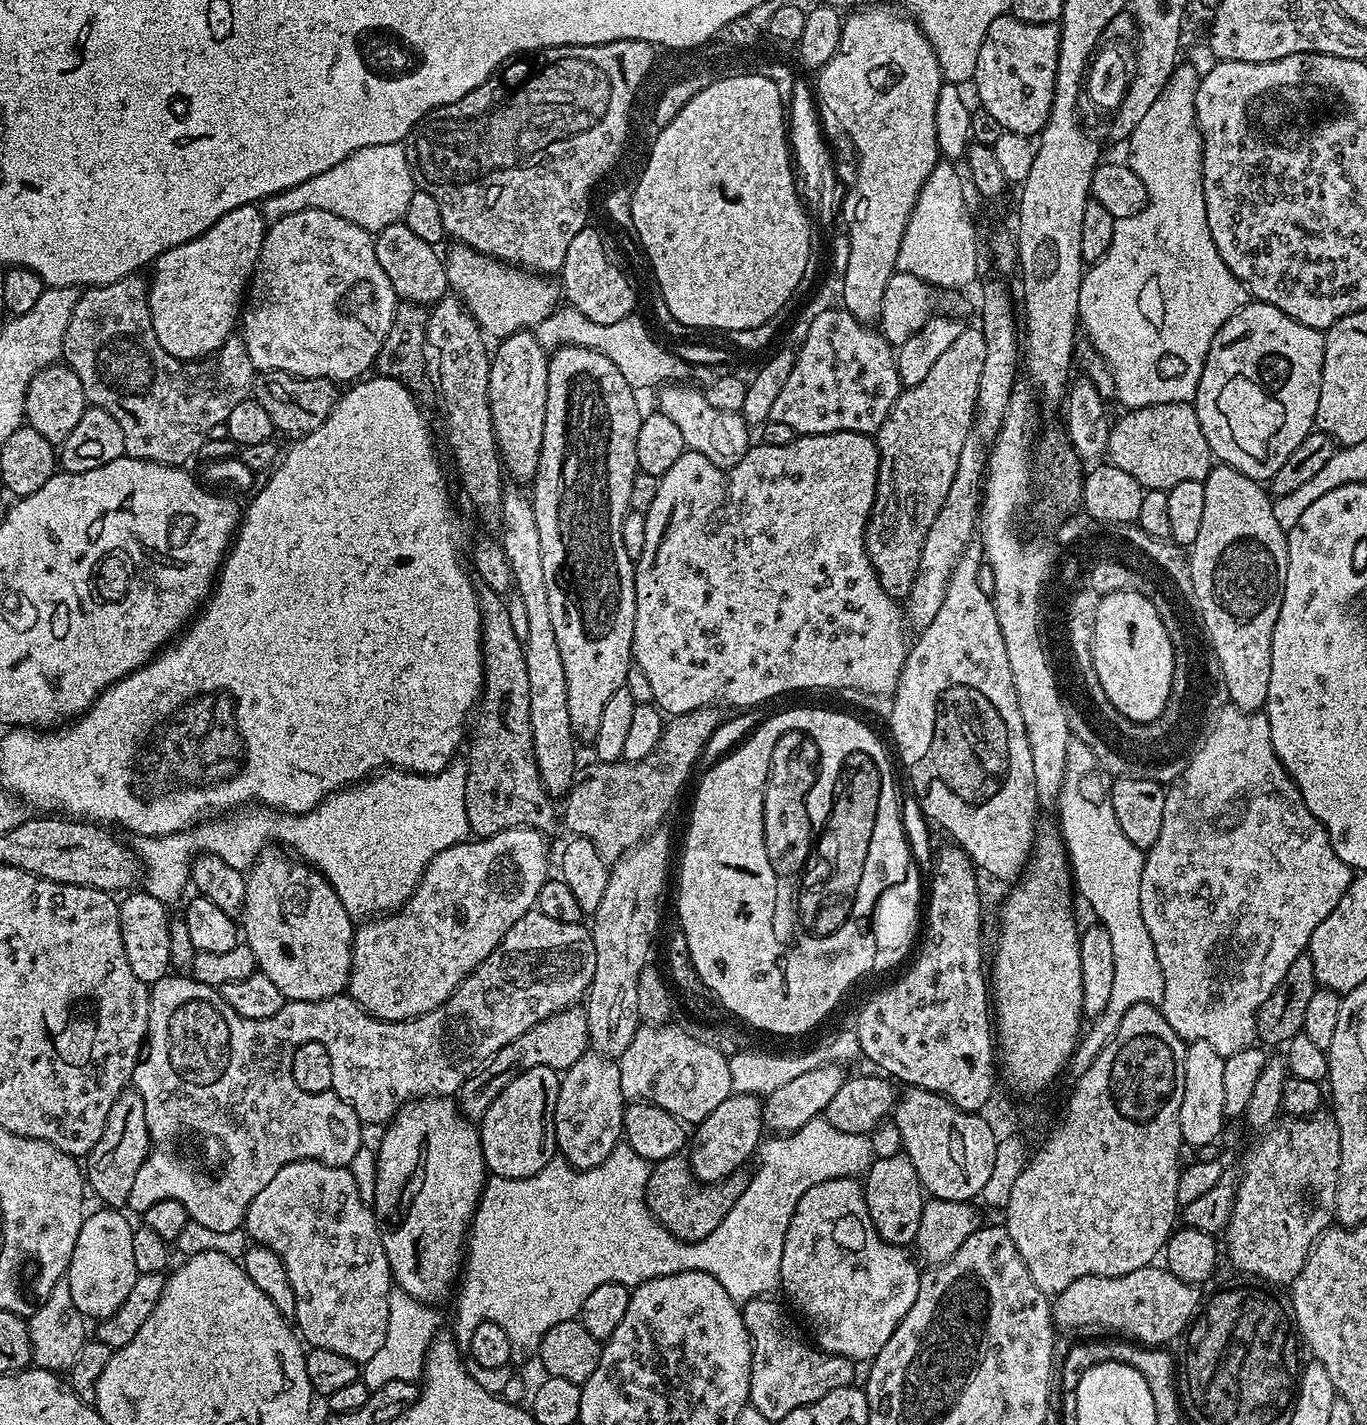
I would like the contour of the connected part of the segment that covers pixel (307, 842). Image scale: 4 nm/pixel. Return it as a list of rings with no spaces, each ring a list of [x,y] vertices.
[[[457,758],[443,768],[440,772],[435,772],[433,776],[421,776],[419,772],[406,772],[399,768],[388,768],[381,770],[366,780],[360,781],[359,784],[349,784],[347,788],[339,788],[336,792],[332,792],[321,804],[310,809],[308,812],[277,812],[274,808],[266,808],[263,806],[241,806],[231,813],[232,816],[228,821],[220,820],[224,818],[212,818],[207,822],[201,822],[188,829],[187,832],[175,832],[169,836],[141,836],[139,837],[138,855],[142,865],[142,888],[143,891],[149,892],[154,898],[158,898],[165,906],[171,905],[171,900],[176,900],[184,892],[184,887],[189,887],[192,878],[192,862],[197,856],[207,854],[222,858],[222,862],[226,862],[226,866],[234,866],[241,870],[251,869],[255,864],[260,853],[265,851],[268,836],[272,840],[278,840],[285,844],[299,859],[305,864],[311,864],[312,867],[319,870],[330,882],[330,886],[334,886],[334,894],[338,894],[338,898],[342,898],[342,906],[346,906],[346,910],[353,918],[375,918],[381,914],[395,912],[396,909],[403,906],[409,898],[414,894],[414,890],[420,885],[422,874],[426,870],[426,866],[430,866],[430,862],[438,854],[442,854],[442,850],[446,850],[455,844],[463,844],[469,839],[470,829],[468,827],[468,819],[466,818],[466,778],[468,777],[468,765],[463,759]]]

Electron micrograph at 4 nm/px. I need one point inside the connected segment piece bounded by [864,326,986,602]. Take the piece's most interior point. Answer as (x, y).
(920, 441)

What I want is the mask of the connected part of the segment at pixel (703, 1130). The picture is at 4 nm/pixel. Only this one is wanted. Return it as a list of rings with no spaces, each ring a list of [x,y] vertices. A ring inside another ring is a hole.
[[[745,1092],[730,1095],[711,1114],[706,1114],[706,1118],[695,1125],[693,1132],[696,1133],[693,1136],[691,1133],[690,1147],[686,1152],[692,1173],[701,1184],[716,1184],[725,1180],[726,1177],[741,1171],[745,1167],[744,1163],[752,1155],[753,1159],[761,1147],[760,1135],[765,1135],[766,1132],[763,1099]]]

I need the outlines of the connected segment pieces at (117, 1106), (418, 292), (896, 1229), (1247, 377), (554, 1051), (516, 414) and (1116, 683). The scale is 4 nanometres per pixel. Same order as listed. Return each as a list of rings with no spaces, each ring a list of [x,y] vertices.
[[[135,1090],[118,1094],[114,1106],[110,1106],[110,1118],[106,1118],[106,1130],[86,1157],[86,1184],[101,1205],[123,1209],[130,1198],[130,1186],[134,1186],[134,1174],[148,1156],[150,1141],[146,1126],[146,1106]]]
[[[391,224],[375,233],[376,253],[382,270],[386,270],[386,278],[390,278],[390,286],[394,286],[397,297],[410,304],[431,306],[449,295],[448,279],[444,262],[433,245],[422,242],[414,230],[405,224]]]
[[[903,1152],[894,1154],[894,1158],[875,1158],[862,1180],[866,1210],[870,1210],[870,1218],[874,1222],[874,1230],[886,1242],[908,1246],[915,1241],[919,1223],[922,1220],[926,1193],[918,1178],[918,1170],[914,1170],[914,1162]]]
[[[1249,302],[1243,308],[1239,308],[1221,326],[1218,334],[1214,334],[1214,342],[1210,342],[1210,350],[1206,354],[1202,378],[1198,382],[1198,390],[1196,391],[1196,399],[1194,401],[1200,429],[1202,434],[1206,434],[1206,442],[1210,446],[1213,457],[1219,463],[1228,464],[1234,470],[1246,474],[1251,480],[1271,481],[1272,476],[1278,470],[1278,466],[1282,466],[1282,462],[1286,462],[1286,458],[1290,458],[1290,454],[1294,454],[1294,446],[1298,446],[1298,442],[1302,442],[1302,438],[1306,438],[1308,433],[1313,431],[1316,422],[1316,411],[1318,410],[1318,398],[1320,397],[1320,379],[1322,378],[1323,365],[1324,332],[1321,329],[1302,326],[1302,322],[1282,314],[1282,310],[1278,310],[1272,304]]]
[[[573,1006],[564,1008],[561,1012],[556,1012],[550,1018],[530,1026],[526,1034],[514,1038],[514,1042],[506,1042],[491,1058],[471,1076],[460,1088],[458,1093],[458,1103],[463,1115],[469,1120],[478,1122],[490,1110],[490,1102],[506,1090],[510,1082],[520,1072],[530,1070],[534,1066],[546,1066],[563,1070],[574,1066],[578,1058],[582,1058],[584,1053],[589,1051],[590,1041],[588,1039],[588,1013],[583,1007]]]
[[[535,331],[515,332],[503,337],[490,356],[488,366],[488,405],[492,411],[492,429],[496,431],[496,447],[500,450],[507,475],[513,481],[531,482],[536,479],[538,458],[542,454],[542,430],[546,422],[549,353],[541,346]]]
[[[1111,592],[1098,602],[1098,618],[1093,640],[1093,668],[1106,696],[1126,716],[1138,724],[1159,721],[1172,698],[1174,650],[1170,634],[1154,610],[1154,602],[1137,592]]]

